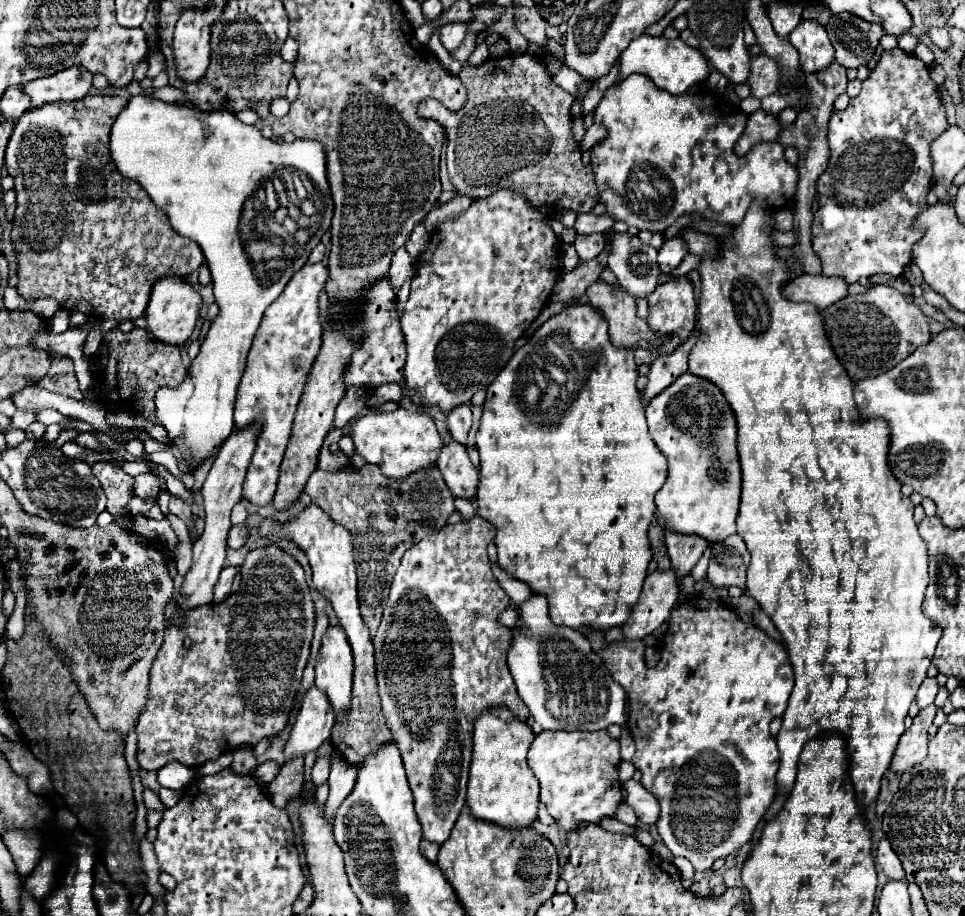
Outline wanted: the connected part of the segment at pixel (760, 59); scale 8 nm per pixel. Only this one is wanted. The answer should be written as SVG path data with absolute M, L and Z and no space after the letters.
M766 54L752 58L752 72L748 78L748 84L752 86L752 96L764 98L764 96L774 94L780 86L780 80L782 80L780 66L774 58Z

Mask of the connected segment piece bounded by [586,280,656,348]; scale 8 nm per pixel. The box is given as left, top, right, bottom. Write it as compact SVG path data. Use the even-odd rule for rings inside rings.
M598 280L588 288L586 302L606 318L608 334L616 348L634 348L644 340L654 340L656 344L648 324L636 316L634 298L624 288L608 286Z

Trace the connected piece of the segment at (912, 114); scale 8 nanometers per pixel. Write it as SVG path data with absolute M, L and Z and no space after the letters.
M894 48L894 50L886 50L882 52L880 62L876 64L876 68L870 72L870 76L862 82L862 90L856 98L850 100L848 108L844 112L834 112L830 118L830 126L828 126L828 142L830 142L830 162L826 172L818 178L818 194L820 194L820 208L814 214L814 222L812 222L812 250L814 254L822 260L824 266L824 274L826 276L842 276L848 284L858 282L860 276L872 276L878 272L886 272L890 276L902 276L904 270L908 268L910 260L912 260L912 246L922 238L922 230L914 228L914 220L918 218L918 214L928 206L926 196L930 190L930 182L932 182L932 160L930 160L930 144L934 138L938 138L940 134L946 132L948 128L948 120L946 120L946 108L942 106L940 100L940 90L938 84L930 78L930 68L918 60L916 56Z

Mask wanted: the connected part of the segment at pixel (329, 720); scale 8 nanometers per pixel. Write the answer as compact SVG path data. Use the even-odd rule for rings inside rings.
M312 686L302 702L302 708L292 726L290 738L286 742L286 758L304 756L310 750L318 750L324 740L330 738L330 730L334 726L334 710L328 696Z

